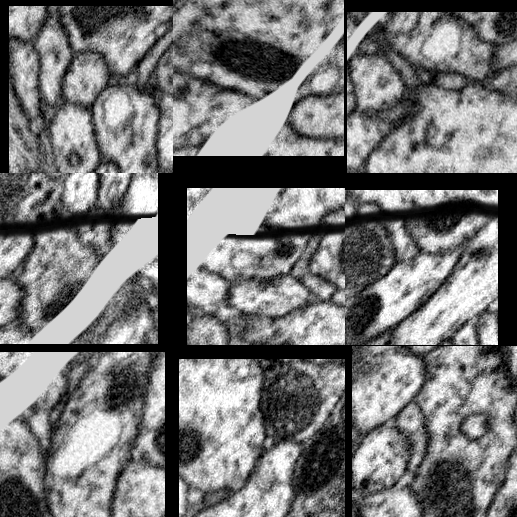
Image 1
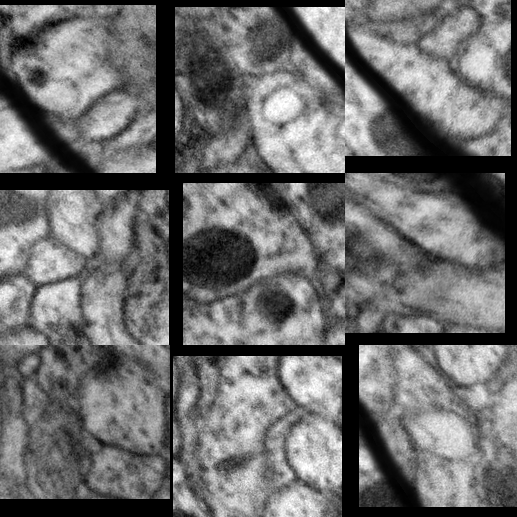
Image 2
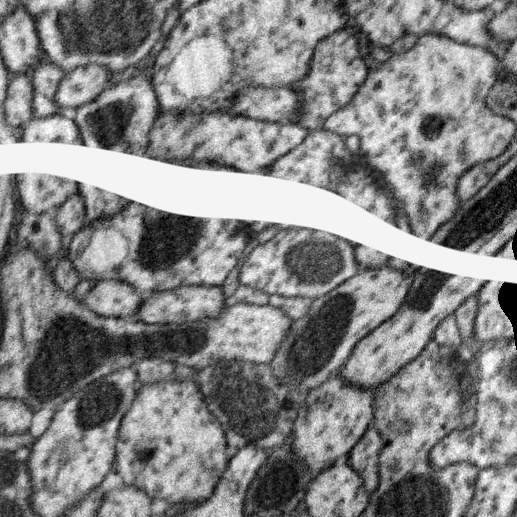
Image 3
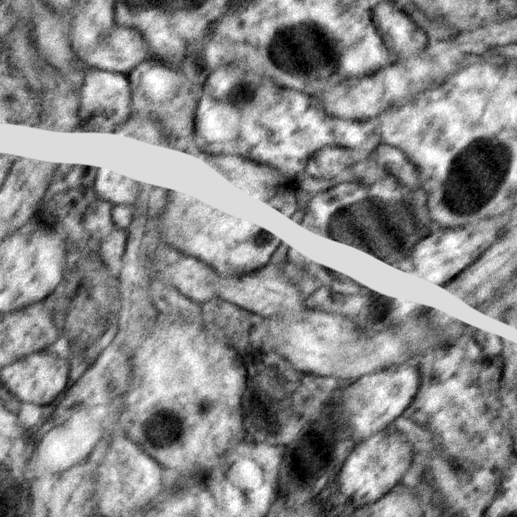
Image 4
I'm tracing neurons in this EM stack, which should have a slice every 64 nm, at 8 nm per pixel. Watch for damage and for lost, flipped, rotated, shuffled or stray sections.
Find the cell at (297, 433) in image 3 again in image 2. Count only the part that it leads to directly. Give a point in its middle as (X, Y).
(316, 382)

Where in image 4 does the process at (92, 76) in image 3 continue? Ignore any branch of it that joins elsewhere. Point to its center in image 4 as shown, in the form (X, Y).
(126, 50)

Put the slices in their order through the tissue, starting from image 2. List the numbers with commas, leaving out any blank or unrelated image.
2, 4, 1, 3

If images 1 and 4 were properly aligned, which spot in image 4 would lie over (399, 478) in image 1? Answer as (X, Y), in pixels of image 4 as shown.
(388, 489)

